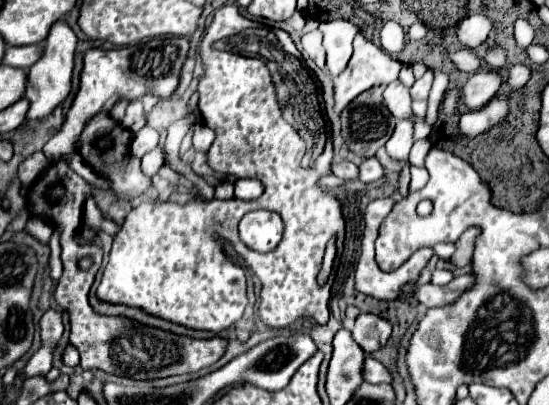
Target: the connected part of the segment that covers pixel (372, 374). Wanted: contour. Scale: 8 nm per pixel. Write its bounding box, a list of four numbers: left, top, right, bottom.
[364,356,392,384]

